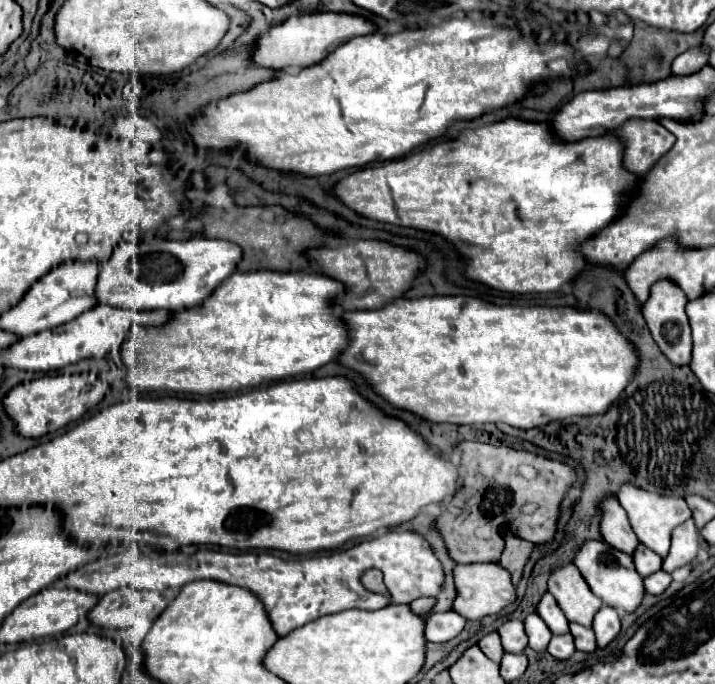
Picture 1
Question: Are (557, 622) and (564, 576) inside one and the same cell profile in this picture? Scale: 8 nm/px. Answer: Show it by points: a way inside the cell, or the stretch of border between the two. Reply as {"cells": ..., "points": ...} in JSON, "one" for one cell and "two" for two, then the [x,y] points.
{"cells":"two","points":[[548,592],[551,595],[553,595],[553,597],[557,600],[558,606],[561,607],[563,613],[565,613],[567,619],[570,622]]}

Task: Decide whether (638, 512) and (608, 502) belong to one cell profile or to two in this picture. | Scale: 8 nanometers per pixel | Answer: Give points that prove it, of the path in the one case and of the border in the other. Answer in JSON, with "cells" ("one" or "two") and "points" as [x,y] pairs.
{"cells":"two","points":[[617,498],[621,507],[626,511],[630,526],[639,538],[640,544]]}

